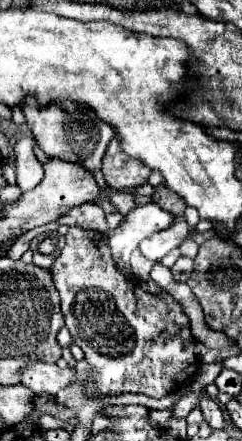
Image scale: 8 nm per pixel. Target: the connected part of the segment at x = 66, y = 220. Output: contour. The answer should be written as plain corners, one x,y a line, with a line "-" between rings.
85,203
81,207
75,207
73,211
69,211
67,215
59,218
53,223
45,224
25,233
25,252
31,245
38,233
47,233
57,230
60,225
77,225
81,229
93,229
99,233
107,233
107,223
105,223
105,211
97,205
97,203

